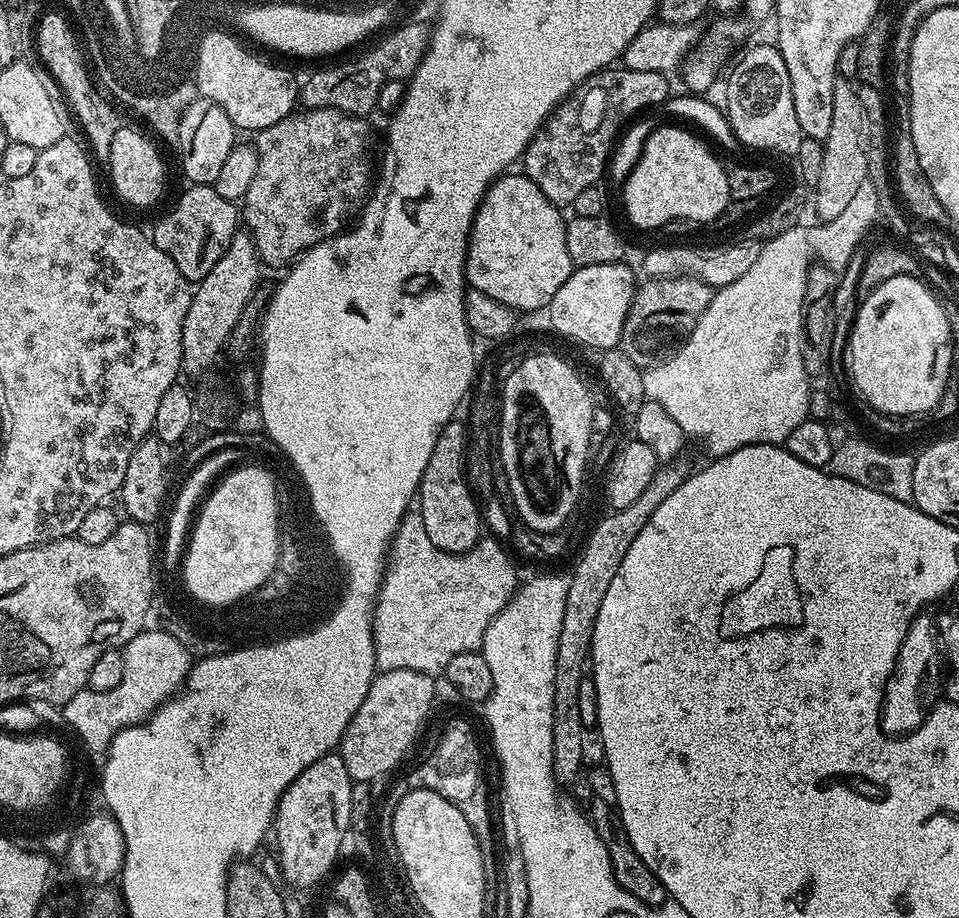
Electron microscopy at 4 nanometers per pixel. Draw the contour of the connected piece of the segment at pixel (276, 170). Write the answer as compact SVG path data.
M304 108L292 111L282 118L282 122L274 122L274 126L266 126L255 133L258 172L250 182L250 190L244 195L242 220L248 223L245 224L246 230L265 265L291 265L307 248L345 231L363 208L374 183L372 128L368 122L363 116L349 116L337 108Z

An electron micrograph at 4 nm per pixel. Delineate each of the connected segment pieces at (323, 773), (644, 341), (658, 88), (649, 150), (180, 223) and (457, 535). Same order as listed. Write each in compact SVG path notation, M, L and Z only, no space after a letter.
M329 754L318 758L318 762L314 762L306 770L302 770L302 774L298 774L298 778L294 778L294 782L290 782L290 786L280 796L280 805L276 807L276 818L274 821L274 836L276 832L276 848L280 851L280 872L292 884L297 884L302 890L308 890L313 885L308 881L310 878L310 848L314 846L314 842L324 842L326 838L332 842L330 848L334 848L334 818L332 812L336 812L338 804L334 804L332 800L338 800L336 796L336 786L352 786L352 779L346 770L346 762L338 754Z
M695 276L645 279L637 287L630 310L626 314L619 345L628 349L629 355L636 360L636 365L652 367L681 337L692 331L692 327L700 321L701 314L710 306L713 295L713 288L706 282L697 280Z
M609 66L595 72L589 80L579 84L568 98L556 107L544 122L544 127L532 137L522 157L523 175L528 176L557 206L570 206L586 186L597 183L608 164L616 131L635 112L651 104L663 105L670 96L669 77L662 72L630 70L623 66Z
M687 127L682 128L656 128L644 140L644 153L636 160L636 165L632 168L632 173L628 176L628 181L624 184L624 208L628 211L628 220L636 228L660 228L663 224L668 224L671 220L693 220L696 224L704 224L707 220L716 220L730 205L728 194L727 176L724 173L725 165L720 162L719 158L699 140L695 131L687 132Z
M194 184L185 189L185 192L177 198L176 205L157 222L156 229L151 229L150 235L158 246L158 250L170 254L174 266L178 266L180 273L189 282L198 282L202 278L206 278L206 274L210 274L210 270L214 270L218 258L222 258L222 254L226 254L234 234L238 231L238 208L233 201L222 198L222 194L218 194L216 187L211 184Z
M454 418L444 427L442 434L438 434L438 442L434 442L434 450L428 453L426 470L420 479L418 511L426 526L426 534L430 534L430 542L434 542L438 550L469 552L482 538L480 505L468 487L466 475L467 447L465 425Z

